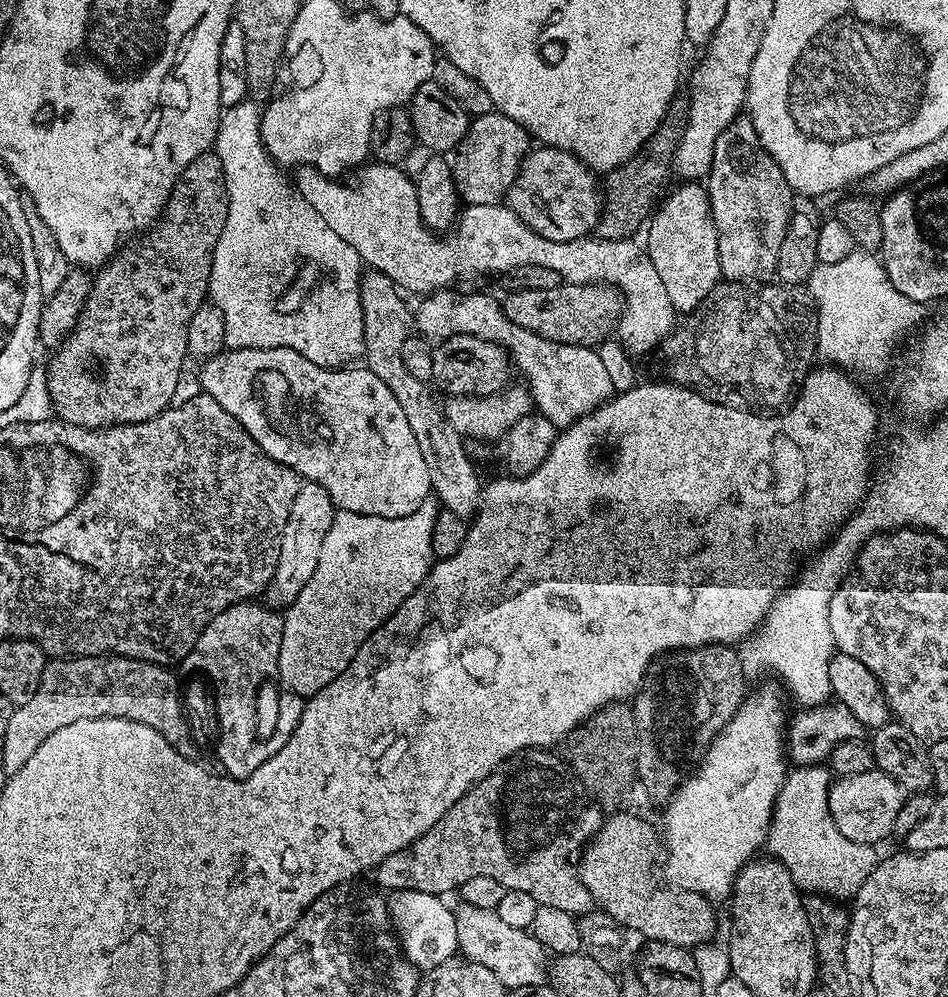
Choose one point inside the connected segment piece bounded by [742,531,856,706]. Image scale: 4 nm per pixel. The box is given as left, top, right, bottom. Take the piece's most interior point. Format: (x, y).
(794, 642)

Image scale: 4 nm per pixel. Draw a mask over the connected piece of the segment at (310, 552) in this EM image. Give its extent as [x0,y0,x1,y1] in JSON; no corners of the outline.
[266,483,334,606]

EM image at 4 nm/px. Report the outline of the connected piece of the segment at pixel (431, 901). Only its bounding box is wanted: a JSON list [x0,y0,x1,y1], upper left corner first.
[387,888,457,970]

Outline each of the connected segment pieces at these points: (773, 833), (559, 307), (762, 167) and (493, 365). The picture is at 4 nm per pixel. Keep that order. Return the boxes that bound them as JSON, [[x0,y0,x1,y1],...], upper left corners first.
[[766,766,878,884],[502,282,622,346],[706,114,792,282],[432,334,510,396]]

